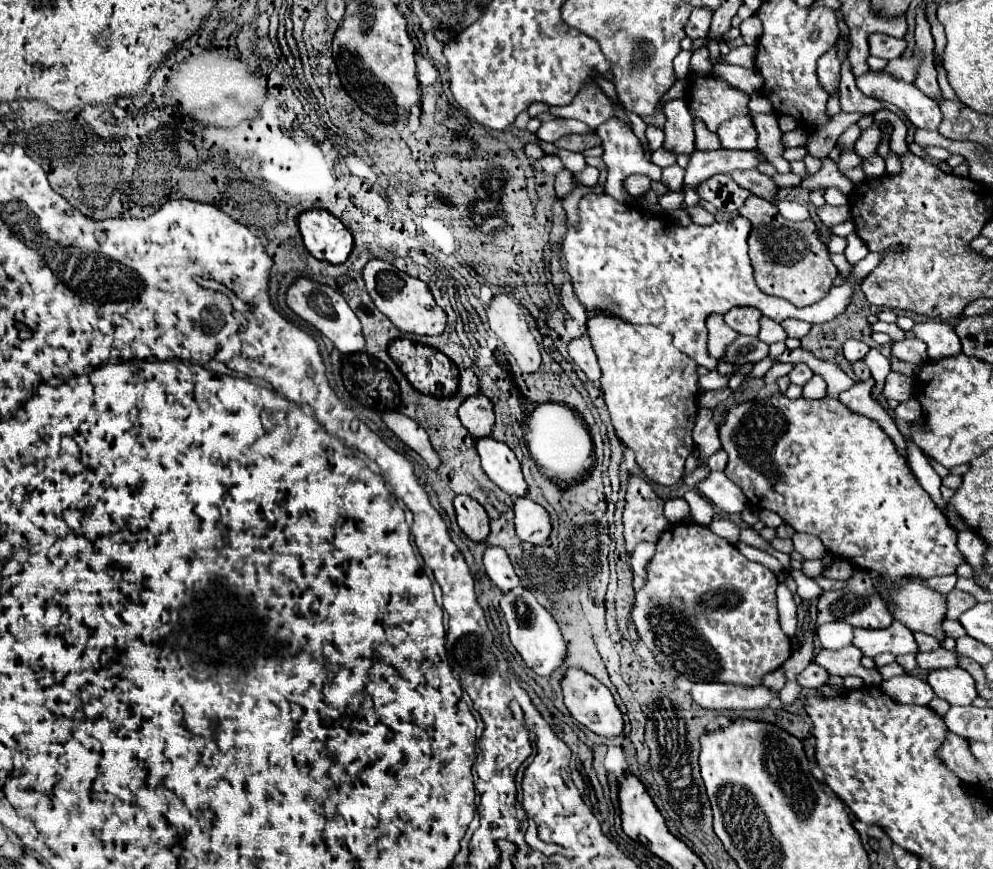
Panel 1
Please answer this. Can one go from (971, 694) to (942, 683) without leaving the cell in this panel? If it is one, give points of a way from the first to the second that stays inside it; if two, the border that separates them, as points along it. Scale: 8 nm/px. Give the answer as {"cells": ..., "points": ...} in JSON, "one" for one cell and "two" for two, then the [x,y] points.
{"cells":"one","points":[[957,688]]}

